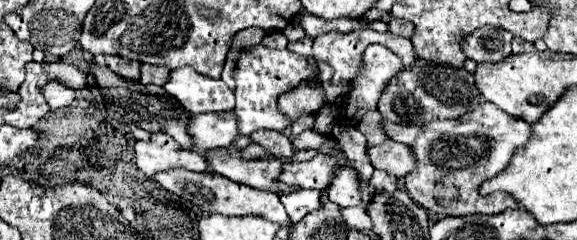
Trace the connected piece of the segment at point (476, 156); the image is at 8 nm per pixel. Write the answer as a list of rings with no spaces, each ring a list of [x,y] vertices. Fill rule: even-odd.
[[[480,103],[472,113],[456,121],[430,121],[428,125],[396,125],[386,121],[386,133],[412,145],[418,167],[406,177],[406,191],[414,203],[438,215],[474,215],[502,213],[504,209],[524,209],[508,193],[480,195],[480,185],[502,173],[512,161],[516,149],[524,147],[532,137],[532,125],[524,119],[510,117],[492,103]]]

